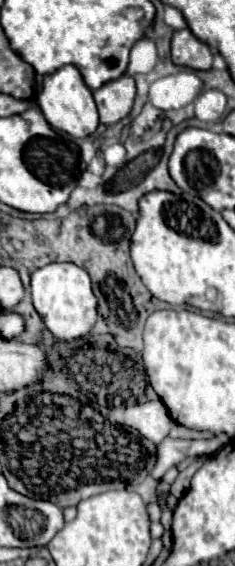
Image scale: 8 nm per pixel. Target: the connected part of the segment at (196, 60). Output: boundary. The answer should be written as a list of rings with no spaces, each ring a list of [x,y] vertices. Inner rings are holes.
[[[186,28],[174,32],[172,36],[172,62],[178,66],[188,66],[192,70],[210,70],[212,52]]]

